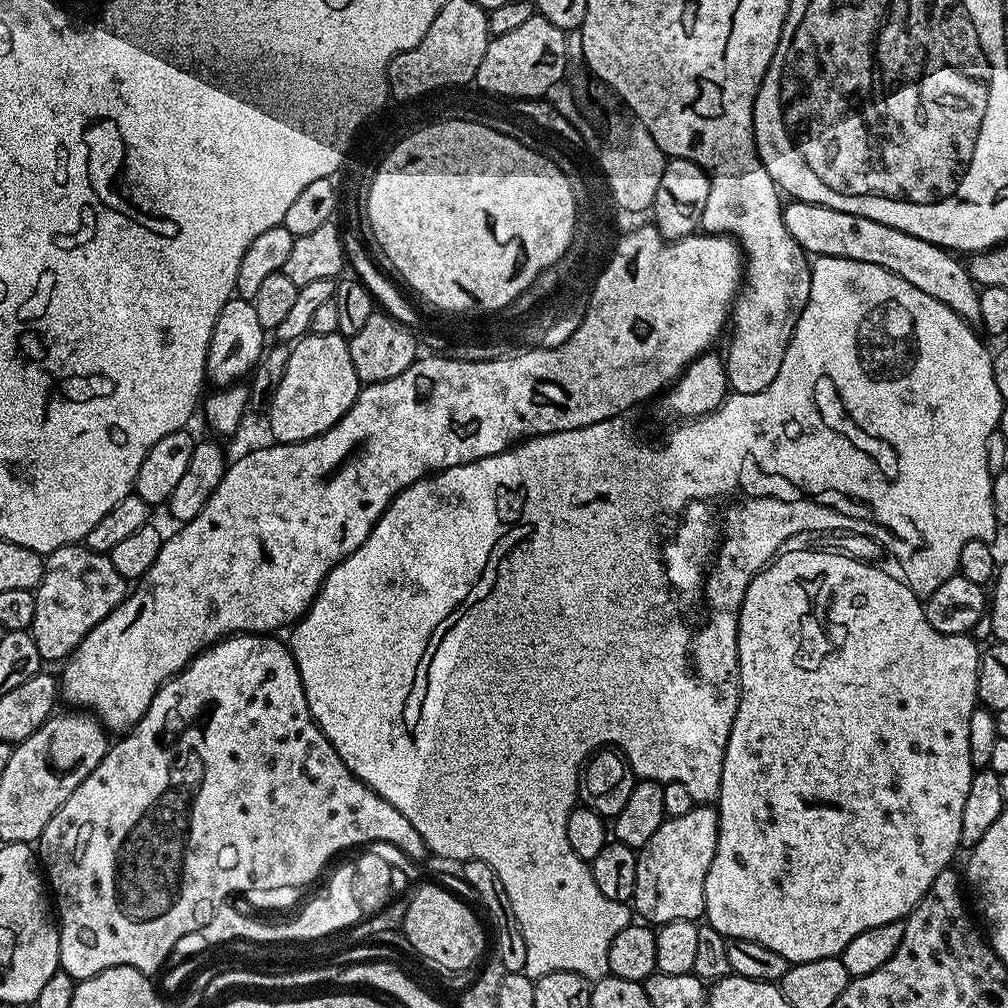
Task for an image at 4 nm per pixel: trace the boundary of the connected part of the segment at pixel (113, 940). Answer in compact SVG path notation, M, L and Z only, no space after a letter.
M241 634L239 636L228 636L225 640L220 640L218 643L205 648L177 676L171 676L163 684L158 690L158 694L154 694L144 717L127 734L121 735L117 739L120 740L117 744L115 741L109 747L107 754L102 758L102 762L98 762L98 766L94 766L94 770L80 783L78 790L74 790L74 794L70 794L70 798L66 798L66 802L62 802L62 806L50 818L50 822L46 822L46 830L42 830L38 841L38 860L42 865L47 887L50 889L51 899L54 901L55 915L58 917L60 967L63 972L72 976L74 981L79 982L86 978L94 978L94 974L102 974L102 970L110 970L114 966L130 966L145 974L153 974L152 972L156 971L156 973L159 973L169 963L168 955L175 950L176 943L182 938L190 937L192 928L196 928L196 925L200 924L200 920L204 920L204 916L208 916L208 912L212 912L212 904L216 904L216 900L220 900L220 896L226 896L227 892L232 892L232 888L284 888L284 884L304 884L304 880L308 880L309 876L312 876L312 872L316 872L317 868L320 868L320 864L323 864L324 856L328 856L328 852L336 852L336 848L344 848L344 844L356 844L356 840L386 842L390 846L398 846L398 850L402 850L402 854L406 854L409 860L413 862L419 862L423 856L429 855L422 834L418 834L418 830L414 830L414 826L410 826L408 819L402 814L398 814L398 810L394 810L394 806L390 806L390 802L386 802L386 798L382 798L374 790L370 790L370 786L363 784L346 766L346 762L342 762L342 758L338 758L338 750L334 750L334 746L326 738L326 734L322 734L322 730L316 725L316 719L310 714L306 694L302 690L302 678L298 674L298 666L292 657L291 647L285 641L283 644L282 641L275 640L276 638L272 634Z

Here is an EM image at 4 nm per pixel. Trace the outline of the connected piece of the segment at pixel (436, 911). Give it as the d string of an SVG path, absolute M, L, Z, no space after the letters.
M428 884L410 896L402 931L413 953L448 972L460 972L485 955L485 925L483 928L479 918L454 893L436 884Z

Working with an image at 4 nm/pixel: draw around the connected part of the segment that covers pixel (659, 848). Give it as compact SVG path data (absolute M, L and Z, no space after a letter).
M694 806L690 810L690 814L682 814L679 818L673 816L667 817L662 826L658 826L658 830L654 830L650 842L646 842L646 846L639 849L636 853L636 861L638 862L638 874L634 877L634 894L630 901L631 907L636 907L636 912L641 921L647 922L652 926L659 926L666 922L678 922L679 920L699 921L704 916L704 887L706 886L706 874L710 870L710 862L714 862L714 850L718 846L718 830L720 829L720 814L715 807L712 806Z

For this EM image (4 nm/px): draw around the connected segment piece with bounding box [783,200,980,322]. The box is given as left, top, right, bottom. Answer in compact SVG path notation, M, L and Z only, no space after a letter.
M789 201L784 206L783 221L786 222L786 228L794 240L809 255L854 258L854 262L870 262L874 266L882 266L898 274L898 278L906 278L910 286L918 286L922 294L938 298L964 320L979 321L980 288L969 274L965 261L959 255L949 252L947 248L934 246L925 239L895 230L894 227L874 219L846 214L845 211L834 210L821 204Z

